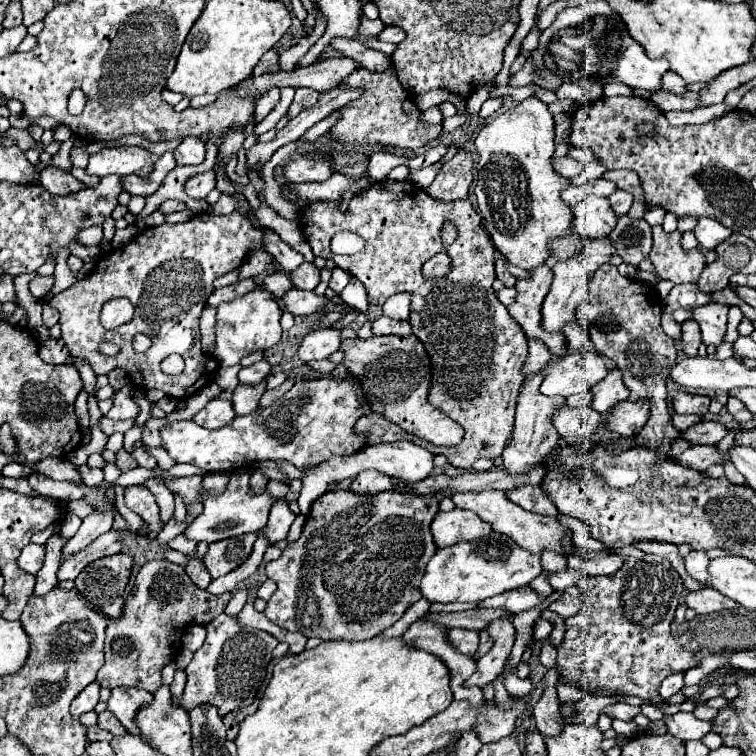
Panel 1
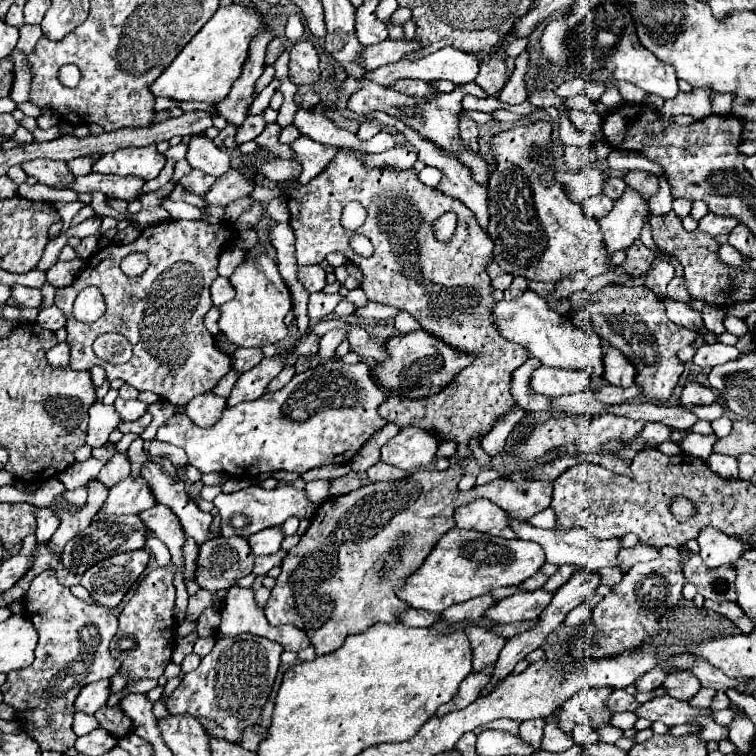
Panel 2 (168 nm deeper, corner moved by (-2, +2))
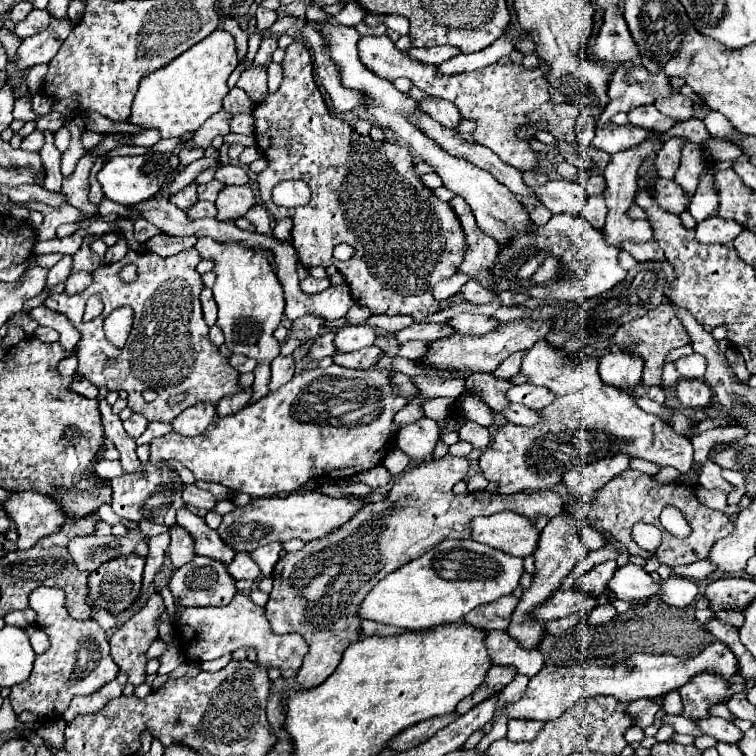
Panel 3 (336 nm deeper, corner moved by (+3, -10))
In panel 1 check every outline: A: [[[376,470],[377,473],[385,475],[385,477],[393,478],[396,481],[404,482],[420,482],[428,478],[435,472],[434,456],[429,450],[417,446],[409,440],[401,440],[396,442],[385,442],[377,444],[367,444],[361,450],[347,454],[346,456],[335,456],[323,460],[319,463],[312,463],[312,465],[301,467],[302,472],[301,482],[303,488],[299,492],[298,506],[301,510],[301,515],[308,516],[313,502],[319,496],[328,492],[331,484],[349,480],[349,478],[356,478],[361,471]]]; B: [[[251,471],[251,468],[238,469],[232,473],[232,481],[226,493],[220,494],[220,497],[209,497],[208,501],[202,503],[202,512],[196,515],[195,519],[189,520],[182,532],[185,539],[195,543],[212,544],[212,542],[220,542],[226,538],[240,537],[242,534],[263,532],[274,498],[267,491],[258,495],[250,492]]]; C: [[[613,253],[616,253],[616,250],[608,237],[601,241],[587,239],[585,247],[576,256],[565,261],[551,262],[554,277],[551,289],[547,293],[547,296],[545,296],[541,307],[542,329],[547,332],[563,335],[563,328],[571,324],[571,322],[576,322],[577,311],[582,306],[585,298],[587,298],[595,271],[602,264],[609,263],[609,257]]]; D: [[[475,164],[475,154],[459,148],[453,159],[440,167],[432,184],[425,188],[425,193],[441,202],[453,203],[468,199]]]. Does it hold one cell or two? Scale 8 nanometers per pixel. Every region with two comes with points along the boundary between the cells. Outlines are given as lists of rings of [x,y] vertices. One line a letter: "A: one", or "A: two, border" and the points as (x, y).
A: one
B: one
C: one
D: one

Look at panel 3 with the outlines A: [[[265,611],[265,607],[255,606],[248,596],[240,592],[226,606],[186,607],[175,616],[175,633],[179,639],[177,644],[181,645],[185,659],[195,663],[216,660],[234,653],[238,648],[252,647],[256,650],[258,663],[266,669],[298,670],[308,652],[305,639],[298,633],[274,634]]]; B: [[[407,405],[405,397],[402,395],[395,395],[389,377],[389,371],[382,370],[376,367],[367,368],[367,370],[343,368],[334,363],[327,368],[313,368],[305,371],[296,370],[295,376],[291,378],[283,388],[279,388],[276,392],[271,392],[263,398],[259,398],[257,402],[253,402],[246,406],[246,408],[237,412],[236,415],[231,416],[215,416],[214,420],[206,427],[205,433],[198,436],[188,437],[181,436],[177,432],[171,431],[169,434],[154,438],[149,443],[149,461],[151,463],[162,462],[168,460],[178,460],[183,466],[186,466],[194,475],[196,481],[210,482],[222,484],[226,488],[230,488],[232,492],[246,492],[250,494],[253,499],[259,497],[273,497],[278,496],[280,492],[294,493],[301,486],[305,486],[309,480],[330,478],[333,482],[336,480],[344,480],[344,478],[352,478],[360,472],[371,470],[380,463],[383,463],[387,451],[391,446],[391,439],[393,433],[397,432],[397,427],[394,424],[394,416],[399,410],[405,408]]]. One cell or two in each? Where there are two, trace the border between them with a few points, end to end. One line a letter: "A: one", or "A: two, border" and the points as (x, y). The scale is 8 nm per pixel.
A: one
B: one

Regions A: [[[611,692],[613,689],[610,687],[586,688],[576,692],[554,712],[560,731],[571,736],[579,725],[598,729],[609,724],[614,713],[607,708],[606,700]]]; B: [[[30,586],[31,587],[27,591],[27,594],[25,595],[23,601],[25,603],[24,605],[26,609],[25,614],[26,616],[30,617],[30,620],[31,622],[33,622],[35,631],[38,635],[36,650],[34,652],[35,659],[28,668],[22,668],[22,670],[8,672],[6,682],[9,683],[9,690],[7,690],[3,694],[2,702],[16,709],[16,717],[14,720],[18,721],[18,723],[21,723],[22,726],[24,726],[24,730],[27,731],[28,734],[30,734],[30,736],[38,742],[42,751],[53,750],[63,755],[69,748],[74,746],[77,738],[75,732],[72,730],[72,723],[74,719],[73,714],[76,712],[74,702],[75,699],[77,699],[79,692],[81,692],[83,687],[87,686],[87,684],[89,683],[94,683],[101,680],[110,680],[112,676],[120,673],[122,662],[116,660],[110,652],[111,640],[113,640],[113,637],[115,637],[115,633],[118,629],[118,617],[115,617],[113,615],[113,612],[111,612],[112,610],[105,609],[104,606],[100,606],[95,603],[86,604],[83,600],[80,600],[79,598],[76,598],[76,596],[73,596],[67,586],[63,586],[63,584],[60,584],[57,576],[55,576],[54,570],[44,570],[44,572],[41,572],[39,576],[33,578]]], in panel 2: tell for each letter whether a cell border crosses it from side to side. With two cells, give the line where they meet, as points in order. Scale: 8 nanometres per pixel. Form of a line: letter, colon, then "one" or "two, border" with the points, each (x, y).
A: one
B: one

